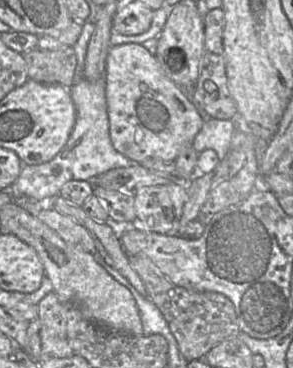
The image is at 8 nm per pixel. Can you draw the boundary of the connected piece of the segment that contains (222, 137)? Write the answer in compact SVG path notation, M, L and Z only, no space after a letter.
M210 118L205 121L199 133L192 142L192 148L197 153L204 150L213 150L219 160L223 160L230 147L231 137L236 130L231 120Z

